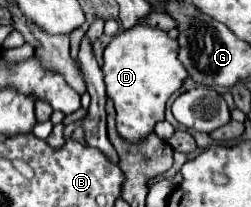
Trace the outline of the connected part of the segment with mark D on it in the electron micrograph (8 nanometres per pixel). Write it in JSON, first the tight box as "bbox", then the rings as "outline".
{"bbox":[104,26,186,144],"outline":[[[134,26],[114,36],[104,50],[104,82],[108,98],[116,108],[116,130],[120,138],[138,144],[154,132],[154,126],[164,120],[164,106],[172,92],[176,92],[186,70],[178,62],[178,42],[168,38],[166,32],[150,26]]]}

